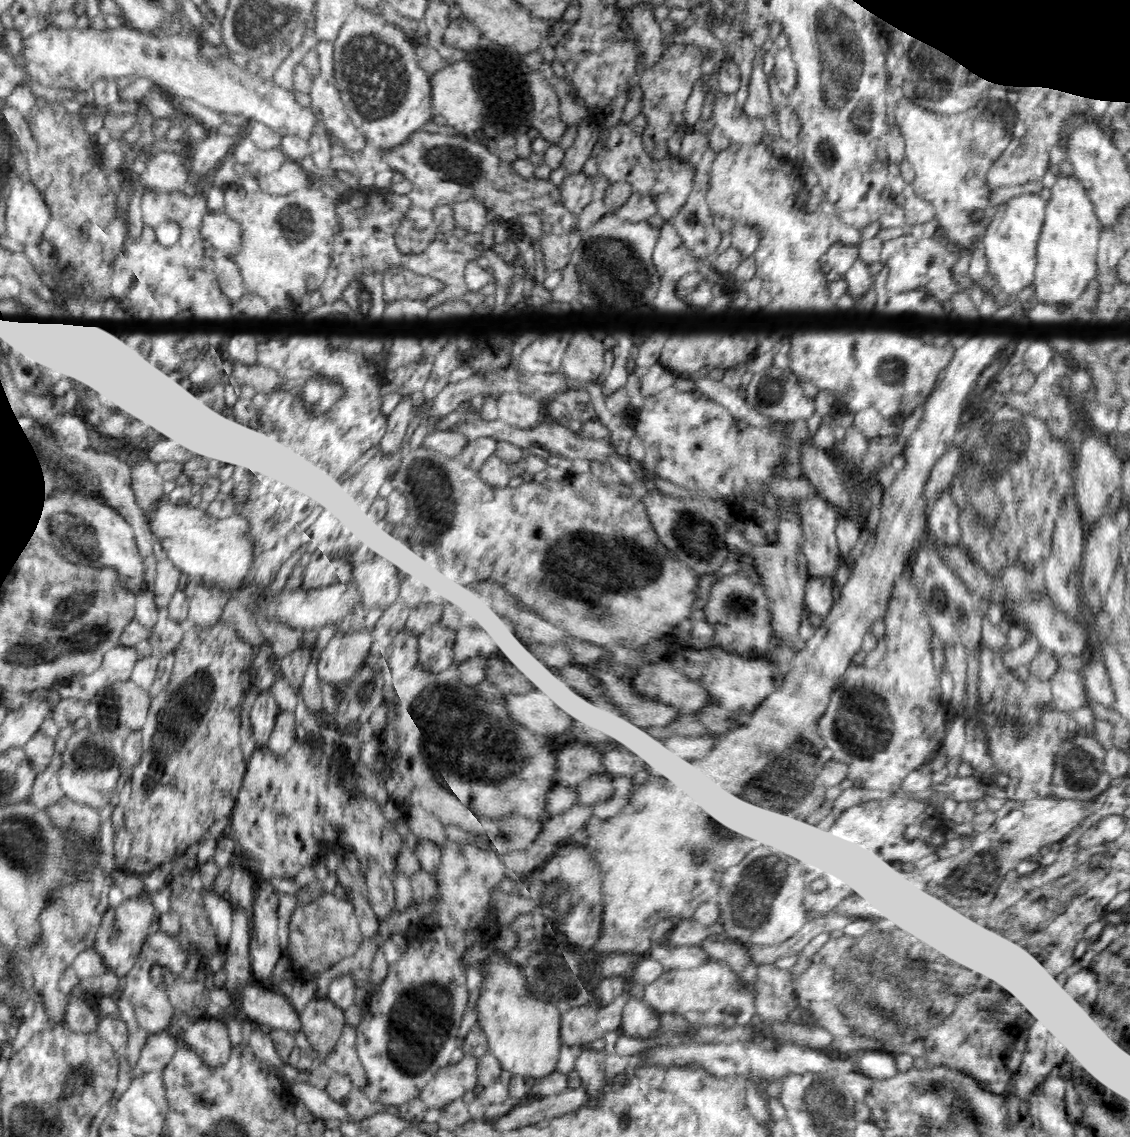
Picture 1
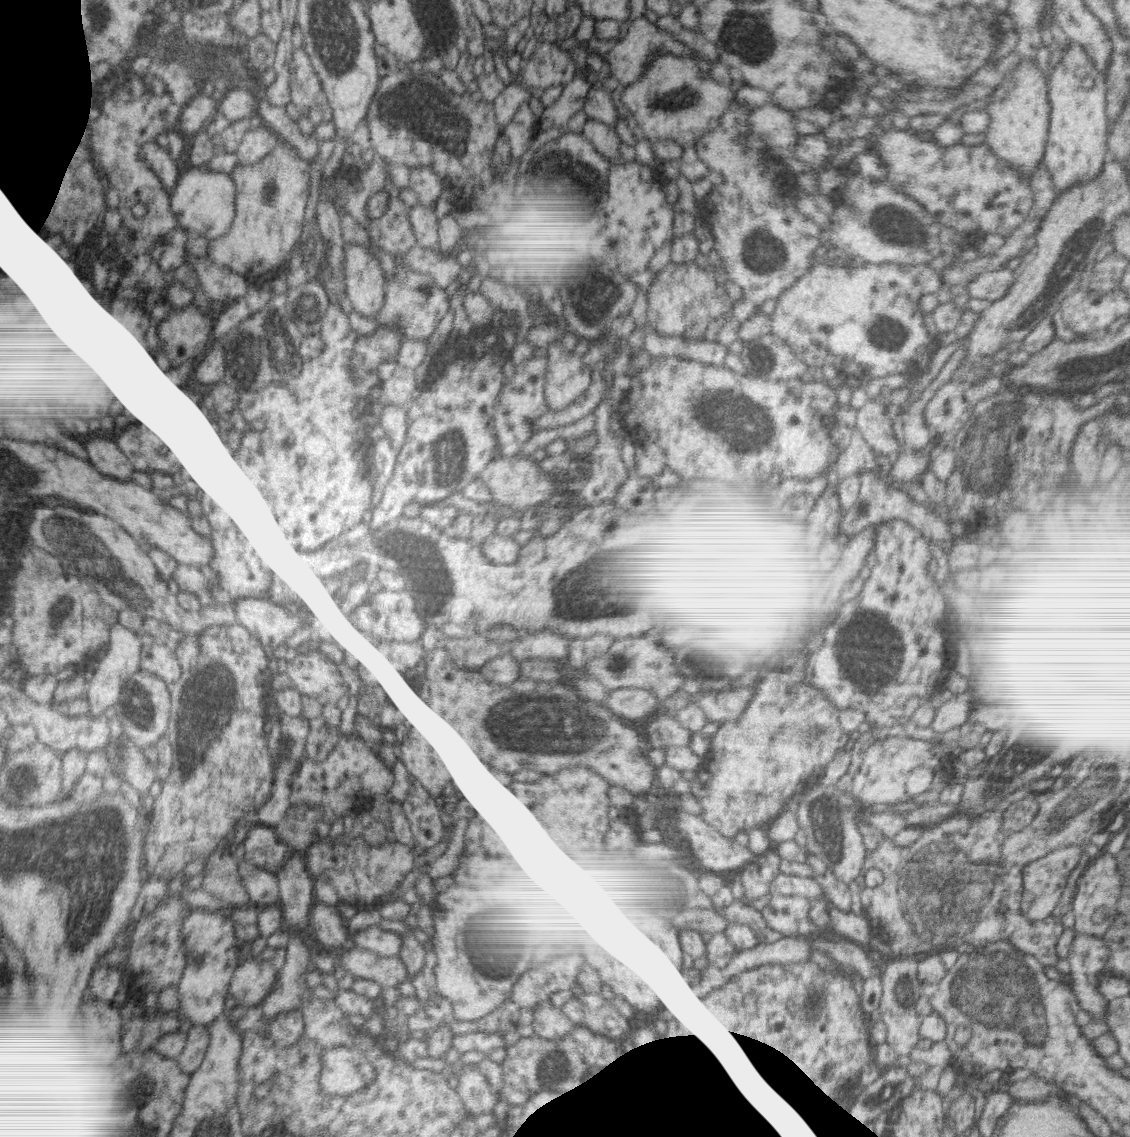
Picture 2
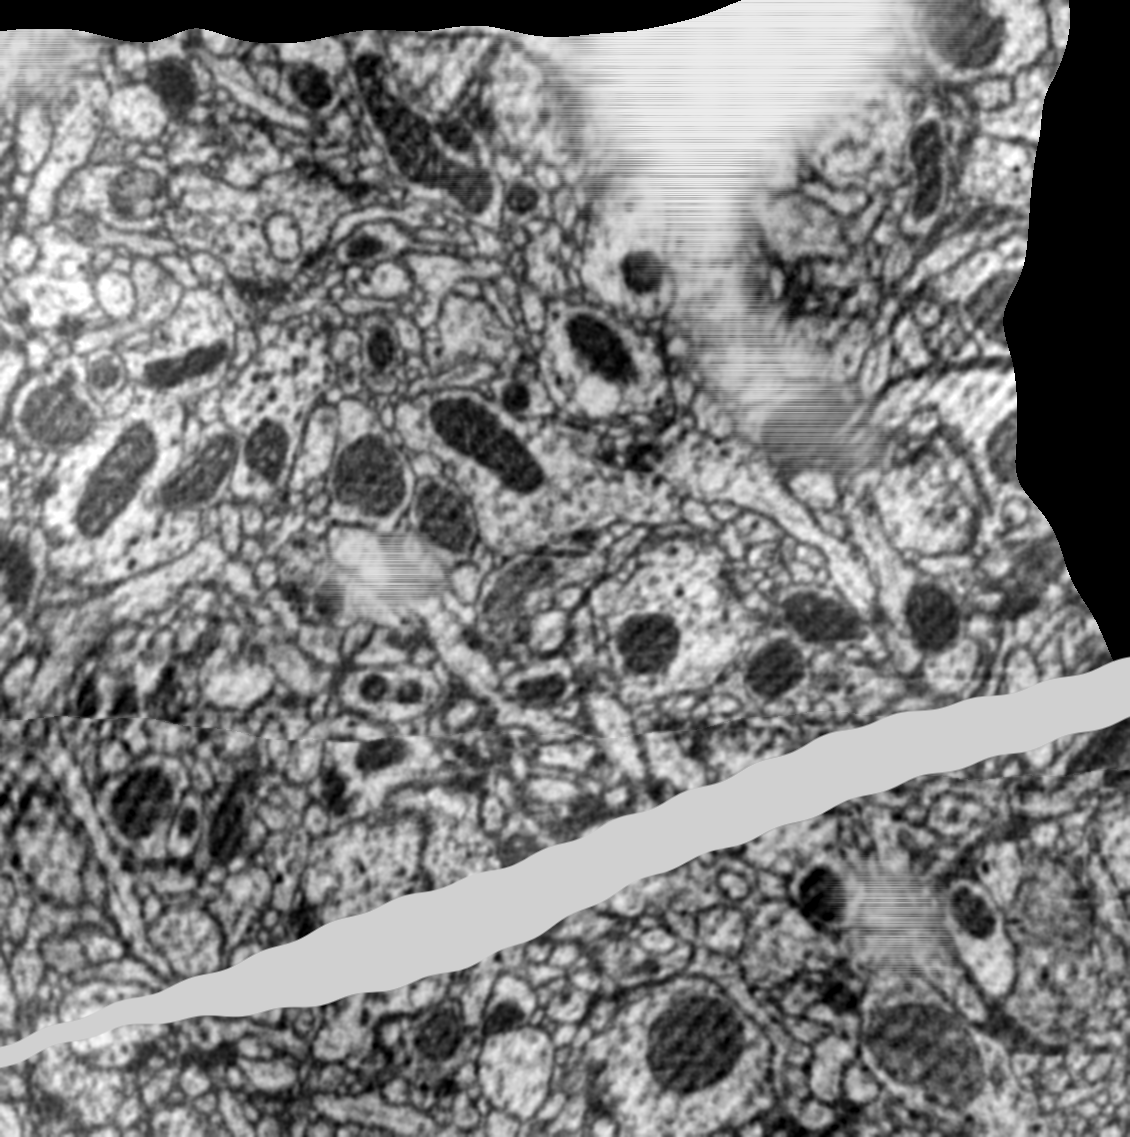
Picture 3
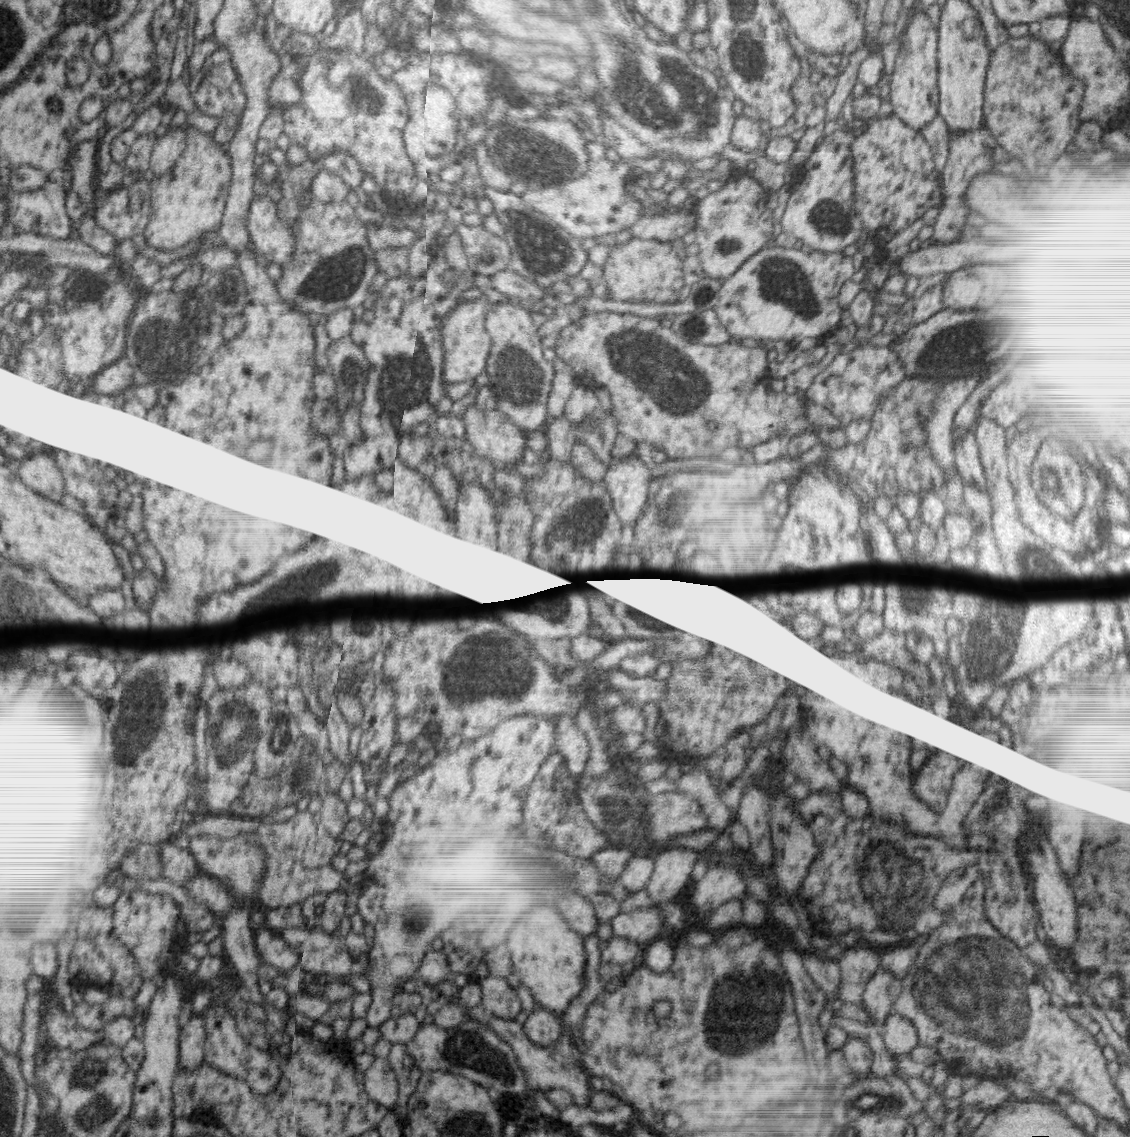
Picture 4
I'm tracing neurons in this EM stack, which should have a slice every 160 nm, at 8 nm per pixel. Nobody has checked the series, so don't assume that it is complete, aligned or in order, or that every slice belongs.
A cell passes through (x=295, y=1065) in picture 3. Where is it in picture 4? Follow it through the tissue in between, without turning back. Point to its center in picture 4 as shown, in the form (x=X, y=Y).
(x=270, y=944)

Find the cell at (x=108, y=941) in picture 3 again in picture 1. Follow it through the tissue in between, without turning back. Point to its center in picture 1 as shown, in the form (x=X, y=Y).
(x=220, y=912)

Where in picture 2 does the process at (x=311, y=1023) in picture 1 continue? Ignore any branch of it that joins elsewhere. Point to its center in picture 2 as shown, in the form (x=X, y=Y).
(x=375, y=938)

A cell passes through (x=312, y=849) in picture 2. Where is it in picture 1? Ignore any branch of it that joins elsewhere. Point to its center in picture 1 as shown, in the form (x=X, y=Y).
(x=318, y=937)

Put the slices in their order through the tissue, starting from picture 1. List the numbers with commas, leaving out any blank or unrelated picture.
1, 2, 4, 3

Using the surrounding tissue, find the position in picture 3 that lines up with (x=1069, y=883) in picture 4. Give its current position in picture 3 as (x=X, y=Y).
(x=1016, y=964)

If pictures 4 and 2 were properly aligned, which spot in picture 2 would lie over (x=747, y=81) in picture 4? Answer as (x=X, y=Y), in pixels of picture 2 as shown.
(x=748, y=63)

